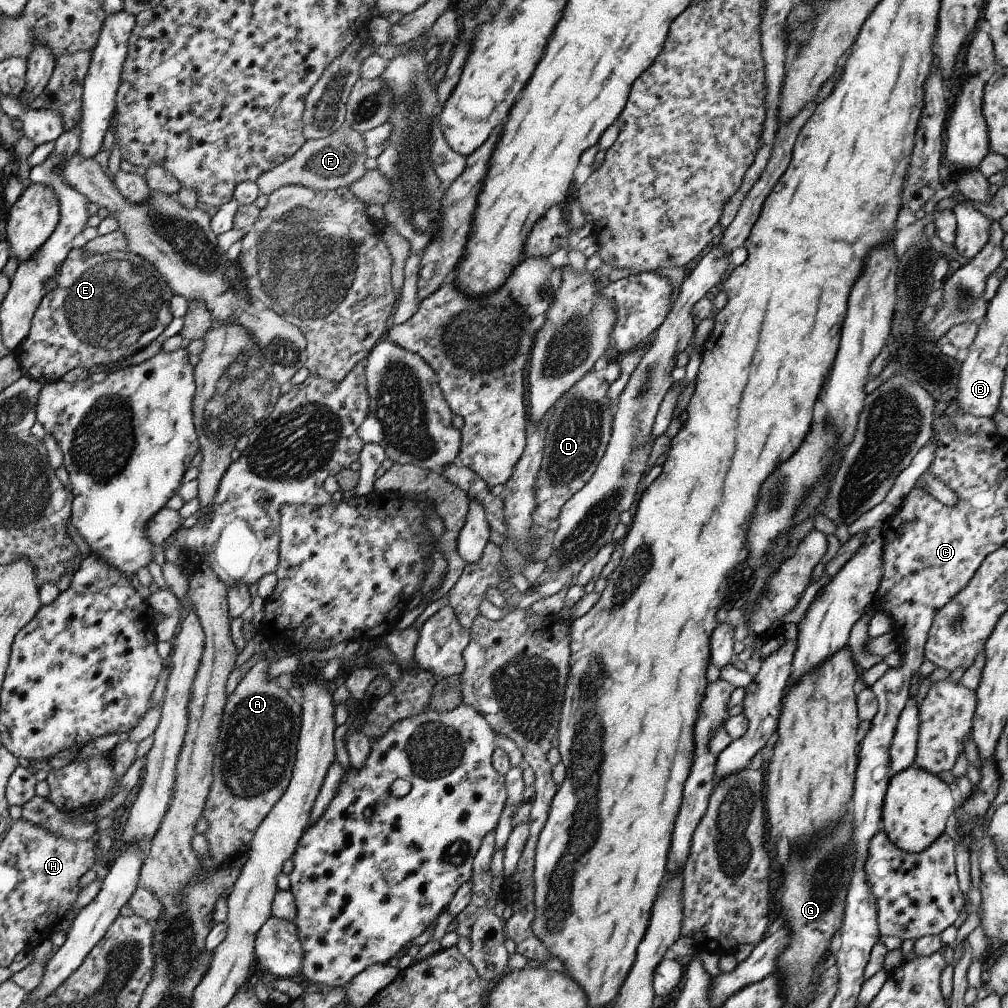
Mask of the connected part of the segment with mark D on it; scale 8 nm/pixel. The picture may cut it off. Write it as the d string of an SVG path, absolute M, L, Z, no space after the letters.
M595 371L586 372L586 375L574 384L566 394L564 394L556 405L554 412L550 416L550 424L546 430L546 443L543 451L538 480L534 486L536 492L536 510L534 510L533 520L536 525L548 526L549 522L558 519L561 509L590 481L592 474L596 471L596 466L600 463L604 452L611 438L612 422L614 420L614 406L608 400L608 388L610 384L601 374Z

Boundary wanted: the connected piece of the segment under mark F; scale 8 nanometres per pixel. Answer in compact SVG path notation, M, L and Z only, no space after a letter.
M341 127L328 137L306 140L305 145L293 157L258 179L259 193L270 196L278 188L287 185L301 185L312 190L333 190L348 187L366 174L366 142L362 133L354 128Z

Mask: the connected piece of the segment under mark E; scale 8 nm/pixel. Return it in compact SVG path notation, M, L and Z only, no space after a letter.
M73 248L57 273L56 288L42 298L29 337L12 353L19 361L22 375L42 385L61 381L65 373L78 366L91 369L130 359L168 328L174 318L170 312L173 296L161 272L140 255L128 251L86 254L82 248Z

